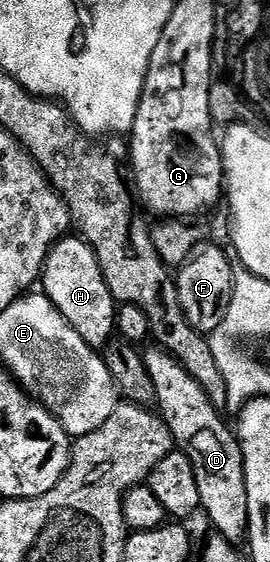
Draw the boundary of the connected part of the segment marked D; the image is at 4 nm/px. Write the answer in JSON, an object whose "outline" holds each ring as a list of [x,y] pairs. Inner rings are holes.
{"outline":[[[159,348],[145,349],[143,351],[144,363],[150,372],[150,380],[154,380],[154,392],[156,393],[156,406],[164,423],[170,428],[173,443],[186,456],[190,456],[190,464],[194,464],[194,476],[198,480],[198,496],[200,497],[200,510],[208,517],[211,529],[215,533],[233,544],[240,544],[248,537],[248,517],[250,516],[250,504],[246,492],[246,468],[244,467],[244,453],[240,447],[240,439],[230,427],[224,423],[224,418],[218,407],[206,396],[202,384],[186,372],[173,354]]]}

